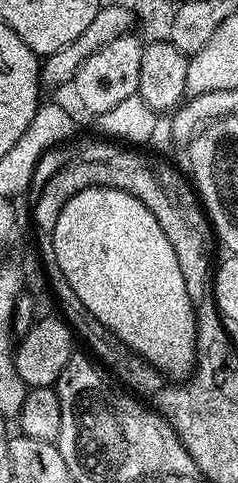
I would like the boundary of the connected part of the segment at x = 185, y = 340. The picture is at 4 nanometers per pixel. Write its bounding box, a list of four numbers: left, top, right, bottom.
[53,188,197,378]

